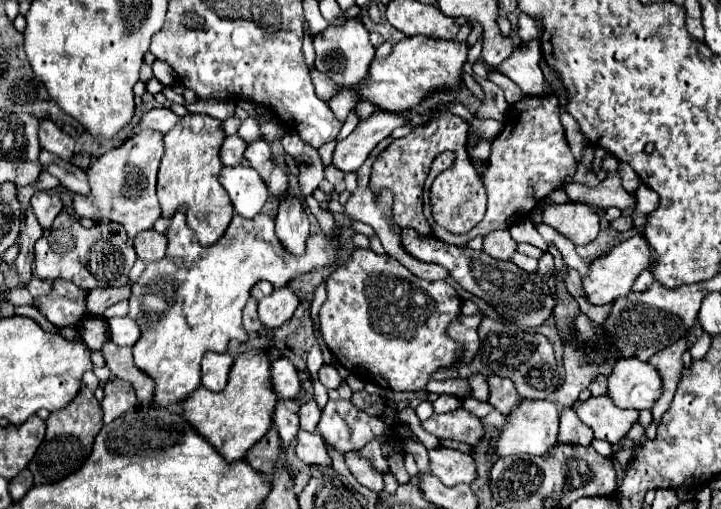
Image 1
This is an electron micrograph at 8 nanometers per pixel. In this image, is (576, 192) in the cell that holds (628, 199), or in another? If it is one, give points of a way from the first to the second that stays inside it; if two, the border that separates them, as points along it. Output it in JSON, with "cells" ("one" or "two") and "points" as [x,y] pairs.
{"cells":"one","points":[[602,193]]}

